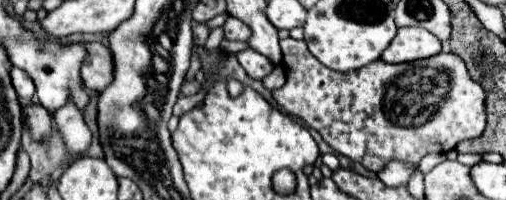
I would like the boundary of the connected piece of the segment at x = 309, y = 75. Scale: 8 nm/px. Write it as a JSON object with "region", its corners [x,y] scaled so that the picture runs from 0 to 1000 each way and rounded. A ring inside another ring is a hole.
{"region":[[[563,190],[555,200],[555,250],[567,400],[555,440],[540,450],[547,520],[555,520],[571,570],[595,590],[607,630],[623,640],[666,770],[717,820],[729,860],[745,870],[773,800],[824,830],[840,770],[879,770],[899,750],[911,700],[947,690],[958,650],[958,460],[943,410],[927,400],[919,310],[911,310],[911,290],[891,260],[872,260],[832,310],[785,330],[769,330],[765,310],[745,300],[737,330],[721,330],[721,350],[706,350],[698,370],[666,370],[646,330],[634,330],[634,310],[611,270],[599,200]]]}

